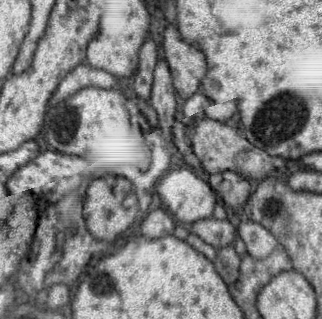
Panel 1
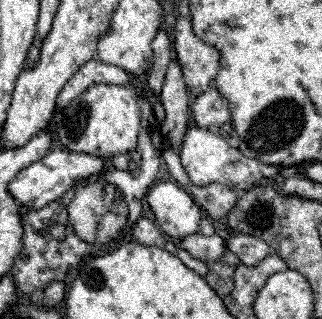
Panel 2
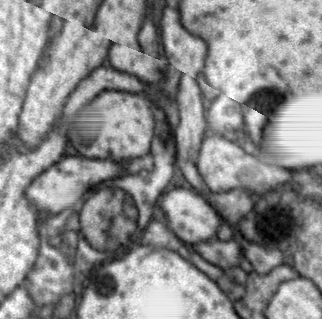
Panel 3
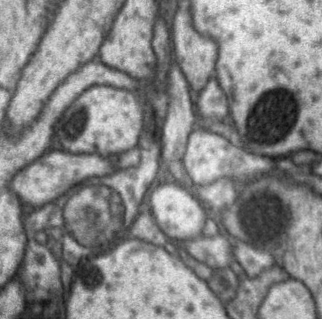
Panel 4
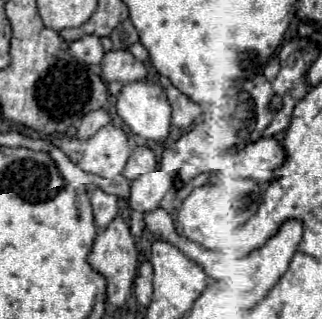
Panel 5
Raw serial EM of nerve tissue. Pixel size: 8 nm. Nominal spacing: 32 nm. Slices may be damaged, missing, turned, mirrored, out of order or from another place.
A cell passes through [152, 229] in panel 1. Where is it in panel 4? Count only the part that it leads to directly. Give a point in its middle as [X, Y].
[144, 229]

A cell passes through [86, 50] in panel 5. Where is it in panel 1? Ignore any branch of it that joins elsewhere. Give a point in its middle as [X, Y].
[258, 241]

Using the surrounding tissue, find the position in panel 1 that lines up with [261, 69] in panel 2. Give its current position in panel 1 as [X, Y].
[247, 72]

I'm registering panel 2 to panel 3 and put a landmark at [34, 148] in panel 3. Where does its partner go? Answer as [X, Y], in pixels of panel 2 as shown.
[22, 143]

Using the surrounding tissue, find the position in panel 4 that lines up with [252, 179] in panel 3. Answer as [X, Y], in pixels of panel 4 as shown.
[235, 170]

